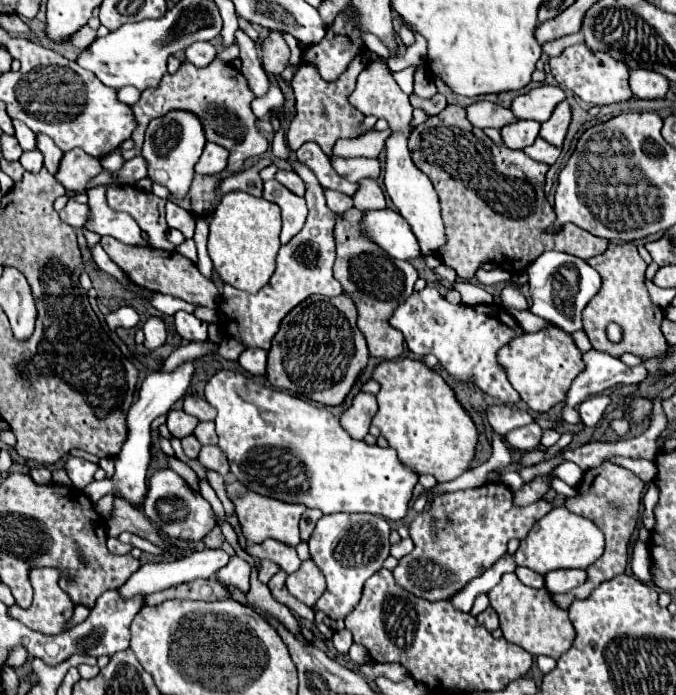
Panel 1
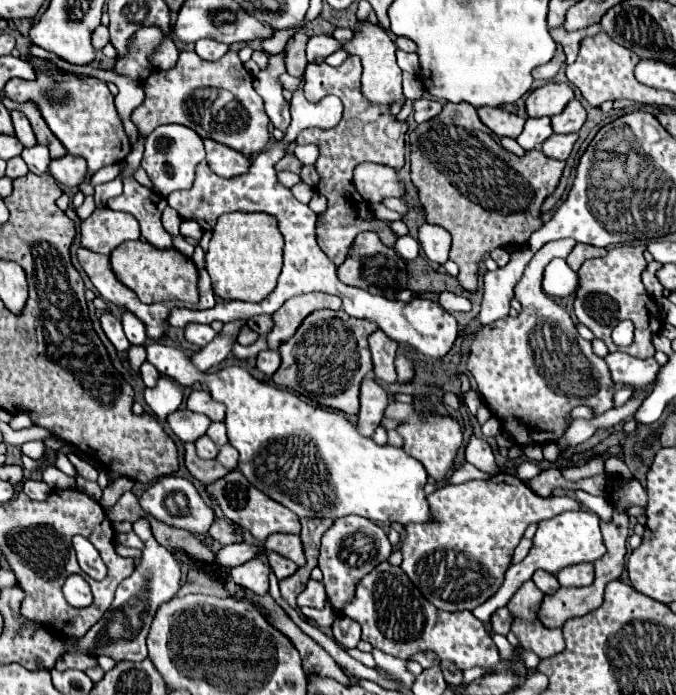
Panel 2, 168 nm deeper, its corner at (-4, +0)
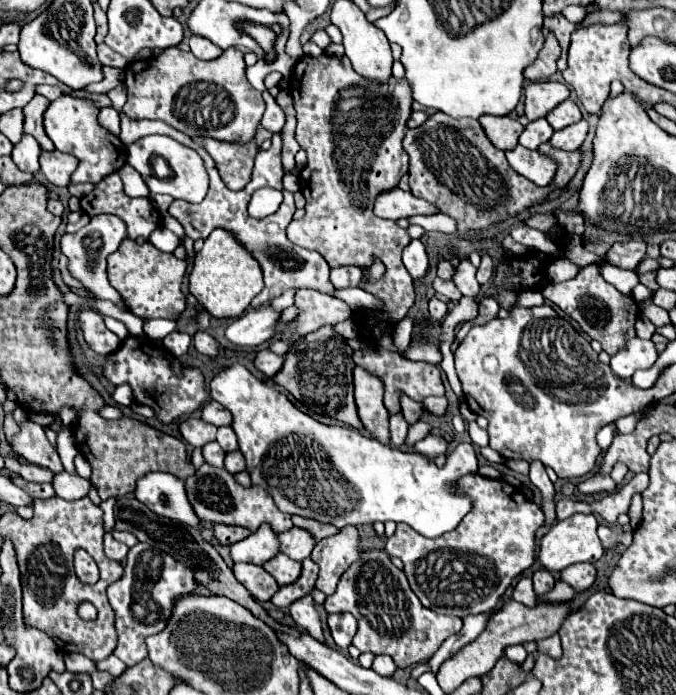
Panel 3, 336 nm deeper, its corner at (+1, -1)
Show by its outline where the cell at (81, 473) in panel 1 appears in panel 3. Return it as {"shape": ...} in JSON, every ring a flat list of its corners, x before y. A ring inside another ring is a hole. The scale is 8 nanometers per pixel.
{"shape":[[25,421,21,425,19,435,13,439,13,451,17,455,25,457,29,463,51,469,53,473,63,471,61,459,59,459,57,451,53,449,53,445,47,441,43,427,33,421]]}

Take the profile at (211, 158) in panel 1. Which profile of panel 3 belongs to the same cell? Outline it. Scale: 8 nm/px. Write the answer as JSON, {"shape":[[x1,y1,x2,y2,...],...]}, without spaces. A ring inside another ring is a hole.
{"shape":[[195,137,195,141,213,157,217,171,229,189,239,191,249,183,253,159,259,151,255,141,251,141,249,145,225,143,209,137]]}

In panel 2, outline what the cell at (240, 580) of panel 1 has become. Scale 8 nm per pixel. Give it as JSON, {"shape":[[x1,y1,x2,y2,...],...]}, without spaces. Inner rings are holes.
{"shape":[[258,558,232,568,234,582,256,594,268,594,268,574,270,574,270,568]]}

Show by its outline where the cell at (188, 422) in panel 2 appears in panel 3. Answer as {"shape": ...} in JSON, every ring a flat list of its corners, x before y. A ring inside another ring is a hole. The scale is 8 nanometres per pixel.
{"shape":[[189,417,189,419,185,419,185,421,179,423,179,431,181,431,183,439,185,439,191,447,203,447,205,443,209,443,209,441,215,439,217,427,205,423,205,421,199,419,199,417]]}

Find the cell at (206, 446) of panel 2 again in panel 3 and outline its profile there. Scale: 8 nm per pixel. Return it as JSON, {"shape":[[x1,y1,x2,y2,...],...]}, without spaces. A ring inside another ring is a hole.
{"shape":[[211,441,203,447,203,457,209,465,213,467,223,467,223,457,225,457,225,451,219,447,217,441]]}

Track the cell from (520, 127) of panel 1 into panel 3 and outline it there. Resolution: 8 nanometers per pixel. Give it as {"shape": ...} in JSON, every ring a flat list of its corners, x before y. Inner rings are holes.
{"shape":[[537,119,525,127,525,131,519,137,519,143,527,149,537,149,541,143,547,143,551,135,553,135,551,125,545,119]]}

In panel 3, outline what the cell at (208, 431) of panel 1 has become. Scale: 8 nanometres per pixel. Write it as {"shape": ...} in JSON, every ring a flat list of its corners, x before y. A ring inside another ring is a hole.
{"shape":[[219,427,217,429,217,443,223,447,223,451,235,451,237,449,237,437,231,427]]}

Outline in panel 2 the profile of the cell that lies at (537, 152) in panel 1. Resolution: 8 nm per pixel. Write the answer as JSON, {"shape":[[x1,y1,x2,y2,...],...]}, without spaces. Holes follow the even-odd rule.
{"shape":[[552,134,544,144,542,150,544,154,548,154,550,158,558,158,558,160,566,160,572,152,574,142,578,140,578,134]]}

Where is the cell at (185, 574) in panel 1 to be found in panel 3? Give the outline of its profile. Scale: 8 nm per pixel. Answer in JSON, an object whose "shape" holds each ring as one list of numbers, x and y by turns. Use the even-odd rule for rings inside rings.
{"shape":[[261,525,255,533,231,545,231,559,233,563,255,563,263,565,279,551,277,535,271,531,269,525]]}

